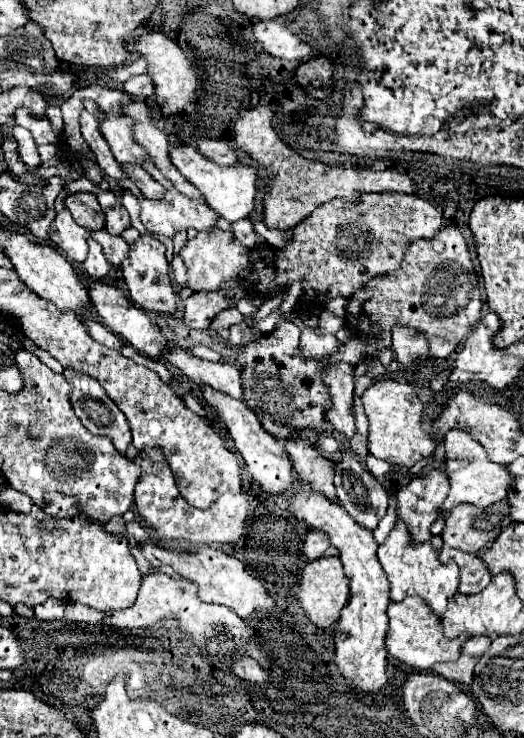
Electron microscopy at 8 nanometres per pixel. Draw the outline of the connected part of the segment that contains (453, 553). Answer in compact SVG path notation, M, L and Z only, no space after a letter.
M444 546L438 552L438 560L442 564L448 564L448 562L456 562L458 564L458 568L460 568L458 592L460 594L476 594L482 588L486 588L490 578L492 578L492 574L488 572L484 560L478 558L476 554L468 554L468 552Z

